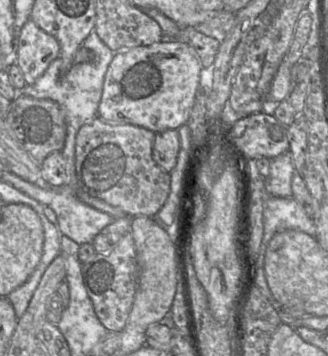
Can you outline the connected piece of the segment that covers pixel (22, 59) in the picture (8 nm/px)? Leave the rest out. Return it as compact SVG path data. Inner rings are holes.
M29 19L20 33L16 60L26 84L34 84L59 55L60 45L57 39Z

